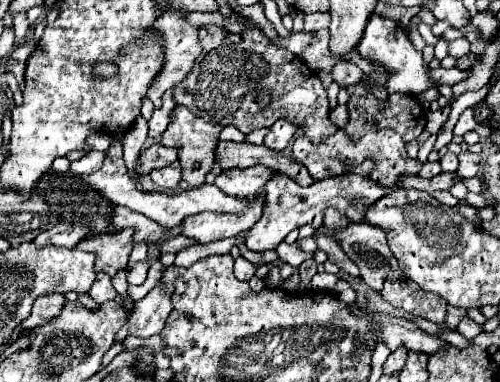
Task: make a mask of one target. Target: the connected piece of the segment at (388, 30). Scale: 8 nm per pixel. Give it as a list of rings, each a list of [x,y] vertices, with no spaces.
[[[371,16],[369,24],[367,24],[367,32],[363,34],[363,40],[359,42],[359,54],[375,64],[379,64],[381,68],[385,68],[387,72],[387,92],[389,94],[395,94],[395,92],[401,92],[401,94],[409,94],[409,96],[417,96],[429,88],[435,88],[435,86],[441,86],[441,84],[447,84],[447,86],[453,86],[457,82],[463,82],[469,78],[469,70],[459,70],[459,68],[441,68],[439,72],[441,74],[433,74],[429,72],[429,68],[423,64],[423,58],[421,58],[421,52],[415,50],[415,46],[409,42],[405,30],[389,20],[389,18],[383,18],[383,16]]]

